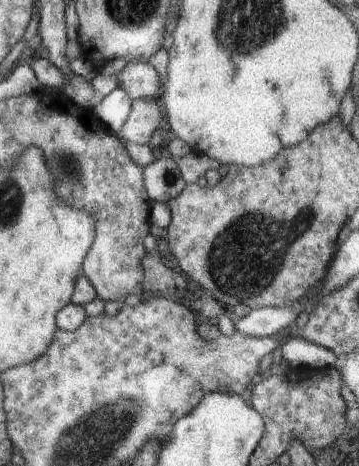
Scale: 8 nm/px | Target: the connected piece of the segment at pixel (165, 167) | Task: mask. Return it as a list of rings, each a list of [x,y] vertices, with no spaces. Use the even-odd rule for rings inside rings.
[[[157,156],[153,163],[143,168],[143,177],[145,191],[152,202],[166,204],[185,189],[186,182],[170,156]]]

